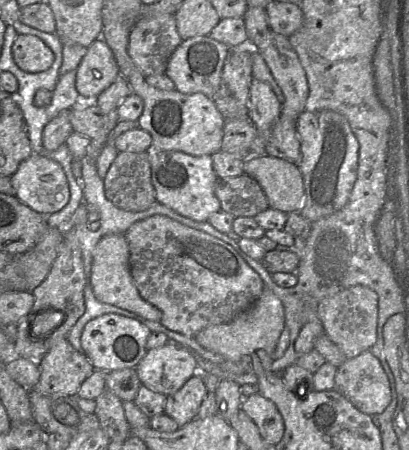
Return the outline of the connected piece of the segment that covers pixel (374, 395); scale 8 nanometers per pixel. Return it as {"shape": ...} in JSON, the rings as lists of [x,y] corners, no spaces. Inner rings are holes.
{"shape":[[[370,350],[337,368],[334,389],[369,416],[382,413],[391,401],[388,377]]]}

